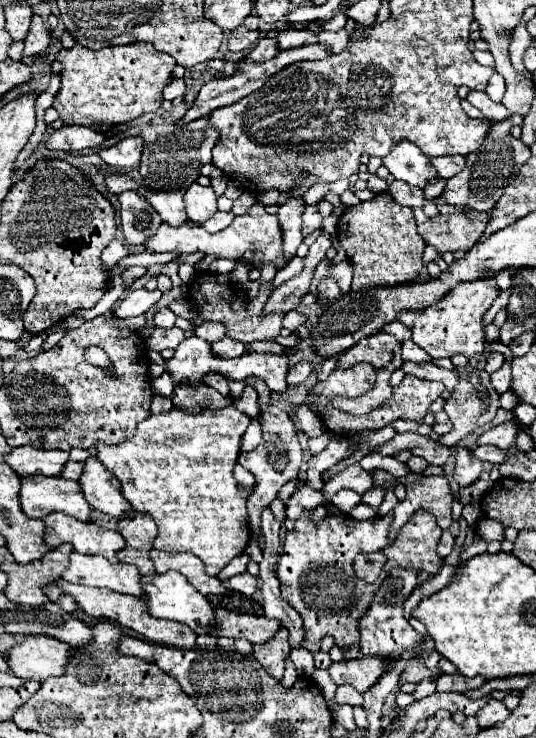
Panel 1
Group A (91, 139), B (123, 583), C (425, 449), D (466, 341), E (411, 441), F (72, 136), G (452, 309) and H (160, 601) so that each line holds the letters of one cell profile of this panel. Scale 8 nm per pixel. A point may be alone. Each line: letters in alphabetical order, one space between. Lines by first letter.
A F
B
C E
D G
H

